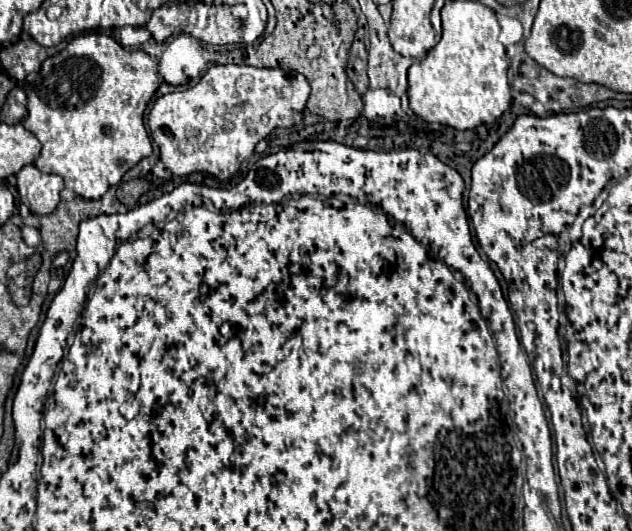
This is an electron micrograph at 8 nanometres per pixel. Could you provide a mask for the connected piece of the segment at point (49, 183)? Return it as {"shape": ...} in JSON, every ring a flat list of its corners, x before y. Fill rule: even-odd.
{"shape":[[27,165,17,173,17,191,35,215,49,215,59,203,63,179,59,175,41,173,35,165]]}

